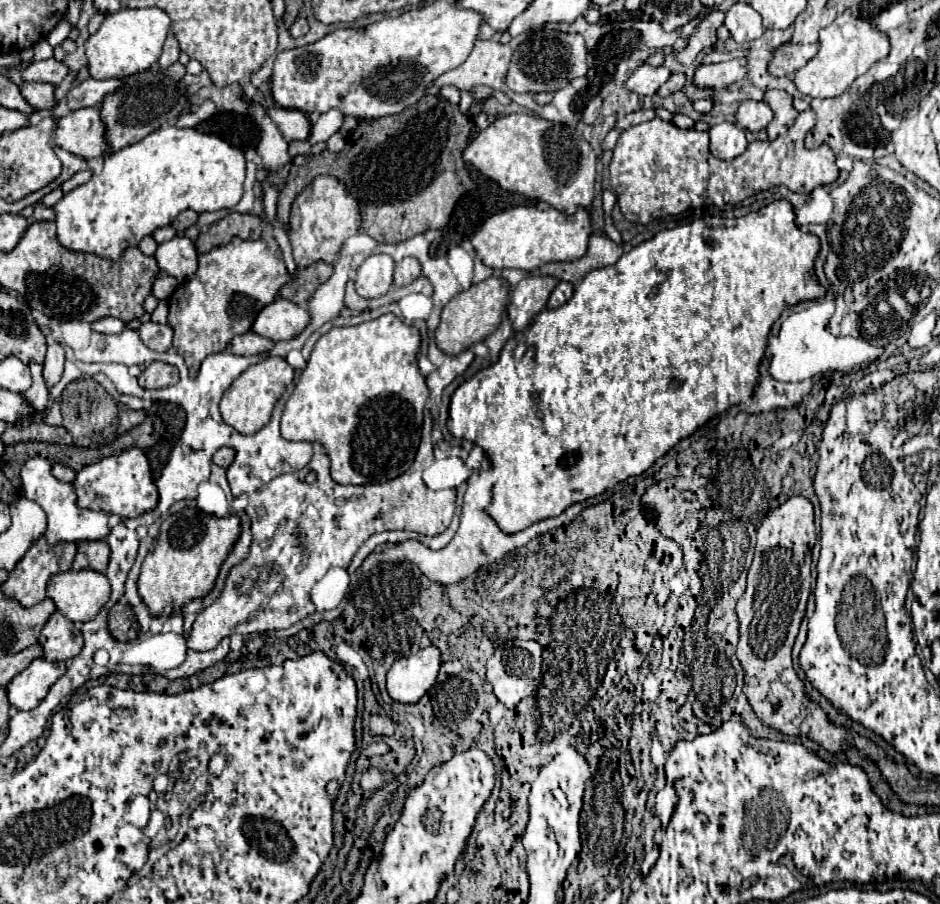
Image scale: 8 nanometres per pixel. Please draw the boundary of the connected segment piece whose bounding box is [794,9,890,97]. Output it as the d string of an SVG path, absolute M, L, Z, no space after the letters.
M852 9L840 13L828 27L820 29L820 51L808 65L796 71L794 83L798 91L810 97L836 97L844 93L850 83L866 73L876 61L884 59L890 51L890 41L886 33L880 33L868 19L860 17Z

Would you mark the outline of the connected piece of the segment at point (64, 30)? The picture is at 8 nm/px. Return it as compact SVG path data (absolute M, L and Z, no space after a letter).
M62 19L54 29L52 29L52 33L48 35L48 43L52 45L52 47L56 47L58 43L62 43L66 37L68 37L68 33L70 33L70 23L66 21L66 19Z

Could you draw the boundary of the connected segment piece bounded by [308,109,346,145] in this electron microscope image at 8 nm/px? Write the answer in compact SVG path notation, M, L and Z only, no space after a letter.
M330 109L330 111L322 113L320 119L318 119L318 123L312 125L312 133L310 133L310 139L308 141L312 145L314 143L320 143L320 141L328 141L328 137L334 135L342 127L344 117L346 115L340 109Z

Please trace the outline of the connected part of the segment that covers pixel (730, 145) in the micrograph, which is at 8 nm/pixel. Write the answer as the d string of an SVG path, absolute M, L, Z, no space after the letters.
M724 121L720 125L714 125L708 133L710 133L710 151L718 159L730 161L746 151L746 145L748 145L746 135L734 123Z

